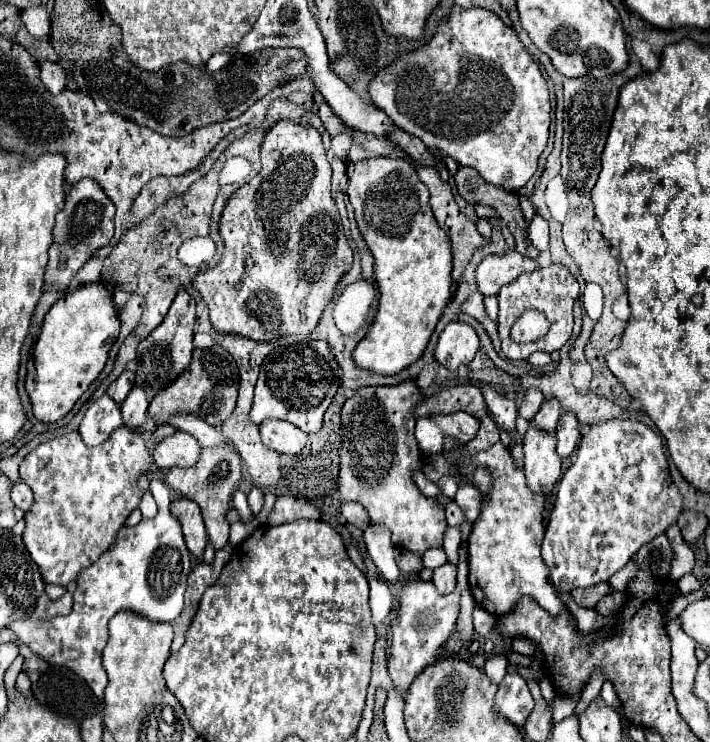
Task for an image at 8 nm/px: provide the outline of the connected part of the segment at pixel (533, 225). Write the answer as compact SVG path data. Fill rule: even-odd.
M538 214L530 222L530 238L540 252L548 250L548 222Z

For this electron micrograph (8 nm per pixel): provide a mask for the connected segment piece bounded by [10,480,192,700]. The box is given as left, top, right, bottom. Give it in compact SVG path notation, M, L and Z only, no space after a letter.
M163 480L150 481L149 490L160 505L156 518L142 520L138 530L136 526L124 526L118 534L116 546L78 574L76 590L72 594L74 606L68 616L56 616L48 622L26 620L10 624L10 630L22 640L22 644L32 648L32 652L48 664L66 666L82 676L100 700L108 682L102 666L102 652L108 642L108 620L118 610L134 610L154 622L172 622L184 608L186 578L192 566L182 526L170 514L174 492Z

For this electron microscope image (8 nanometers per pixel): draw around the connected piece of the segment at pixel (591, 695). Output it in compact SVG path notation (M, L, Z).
M592 674L590 682L586 684L582 696L580 696L580 702L576 706L576 714L580 714L580 710L584 710L584 706L590 706L592 702L596 702L596 698L600 698L600 688L602 688L602 682L604 682L604 676L602 674Z

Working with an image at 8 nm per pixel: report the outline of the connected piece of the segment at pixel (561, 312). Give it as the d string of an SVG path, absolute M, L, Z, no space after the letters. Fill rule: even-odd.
M552 264L548 268L540 268L540 270L522 274L514 282L506 284L498 292L498 304L500 304L498 334L500 334L500 340L502 340L502 352L504 352L504 356L510 358L510 360L526 360L536 350L542 350L542 352L560 350L564 346L564 342L570 338L570 334L572 334L572 326L574 326L572 306L574 306L576 298L578 298L578 282L568 272L568 268L564 268L560 264ZM524 310L542 310L544 316L550 322L550 330L542 338L536 338L534 342L528 342L528 344L520 344L520 342L514 342L510 338L512 326L516 324L518 316L524 314Z

